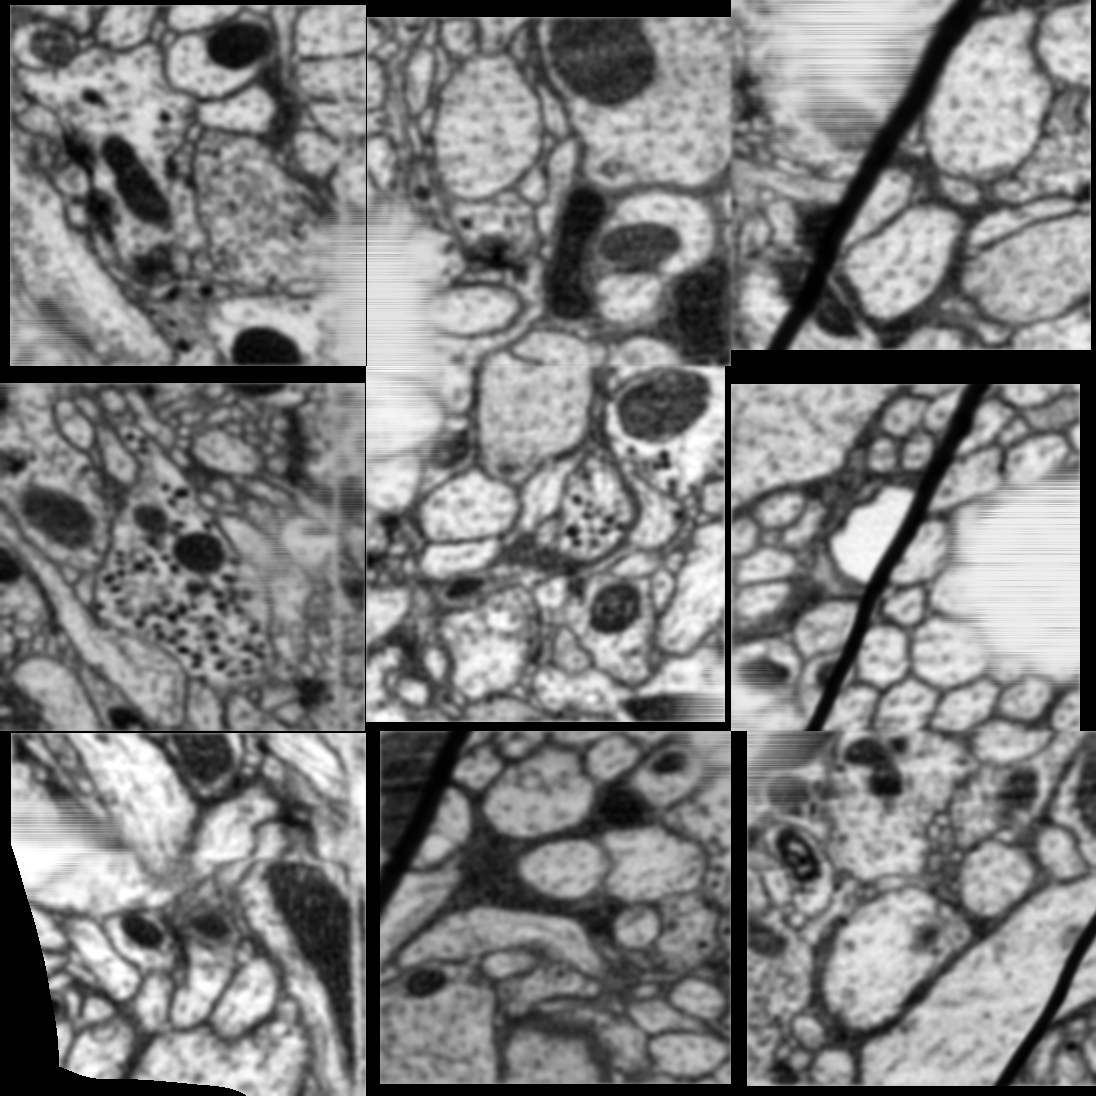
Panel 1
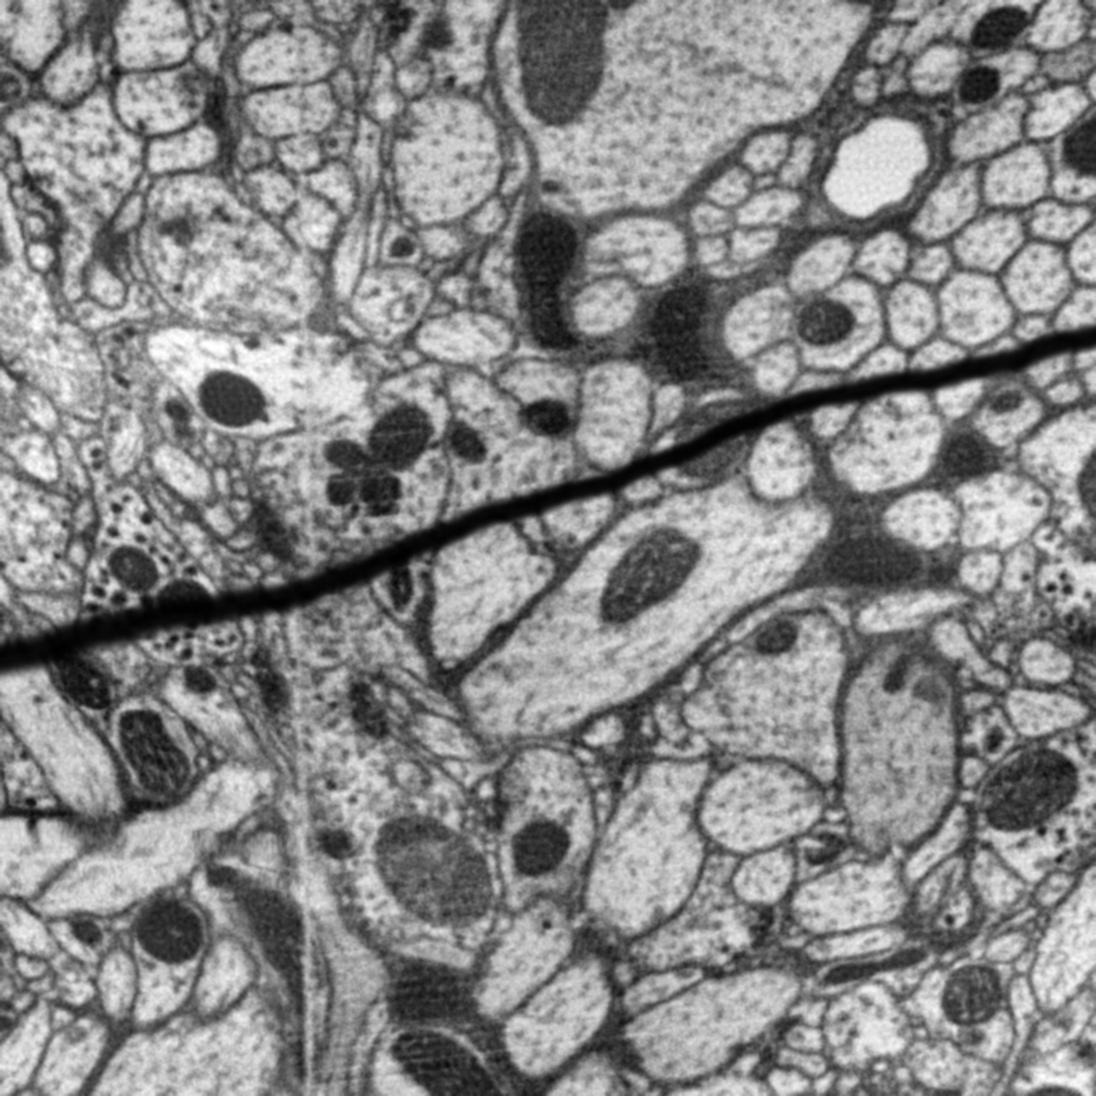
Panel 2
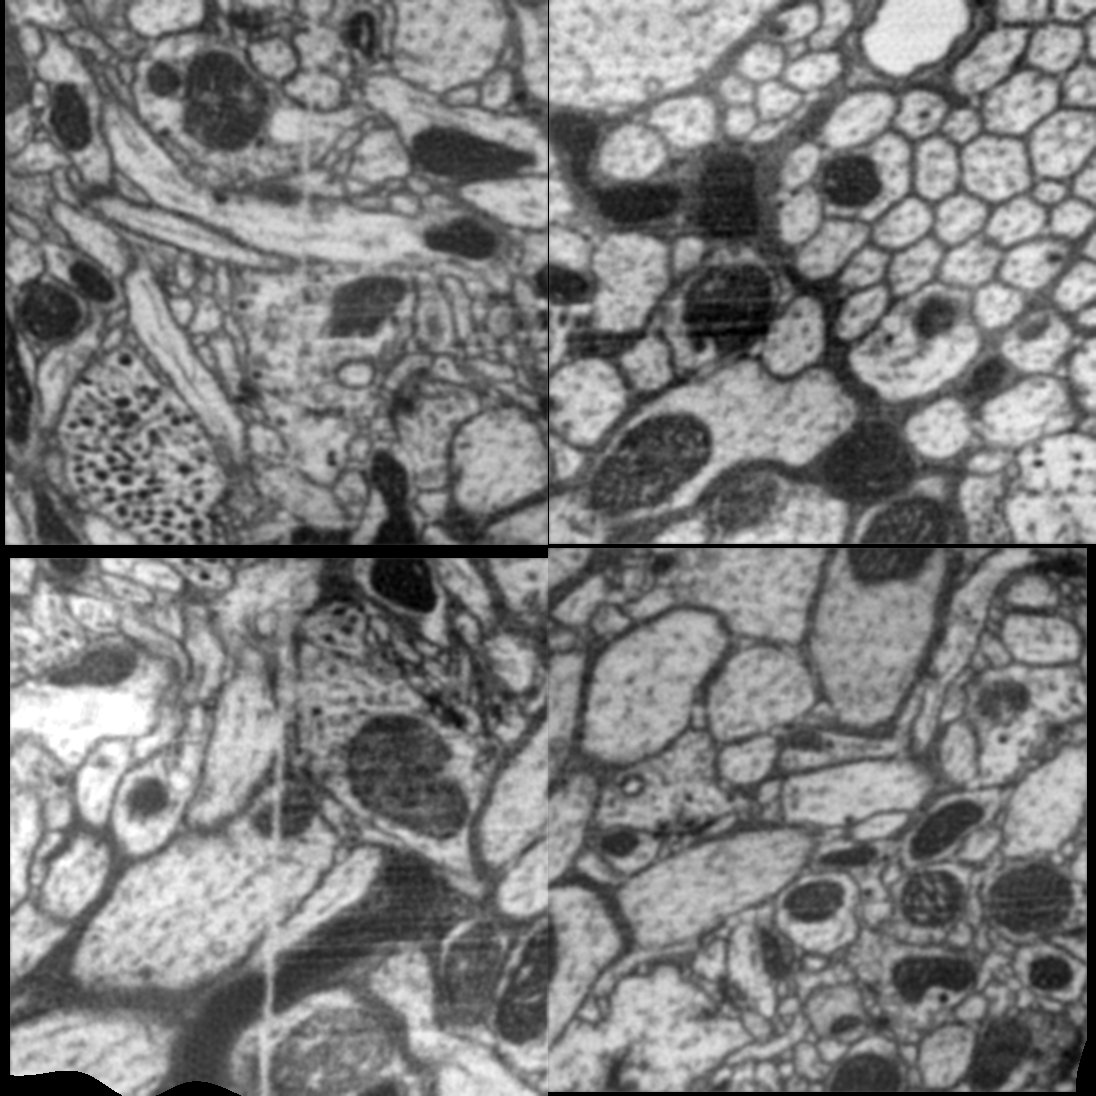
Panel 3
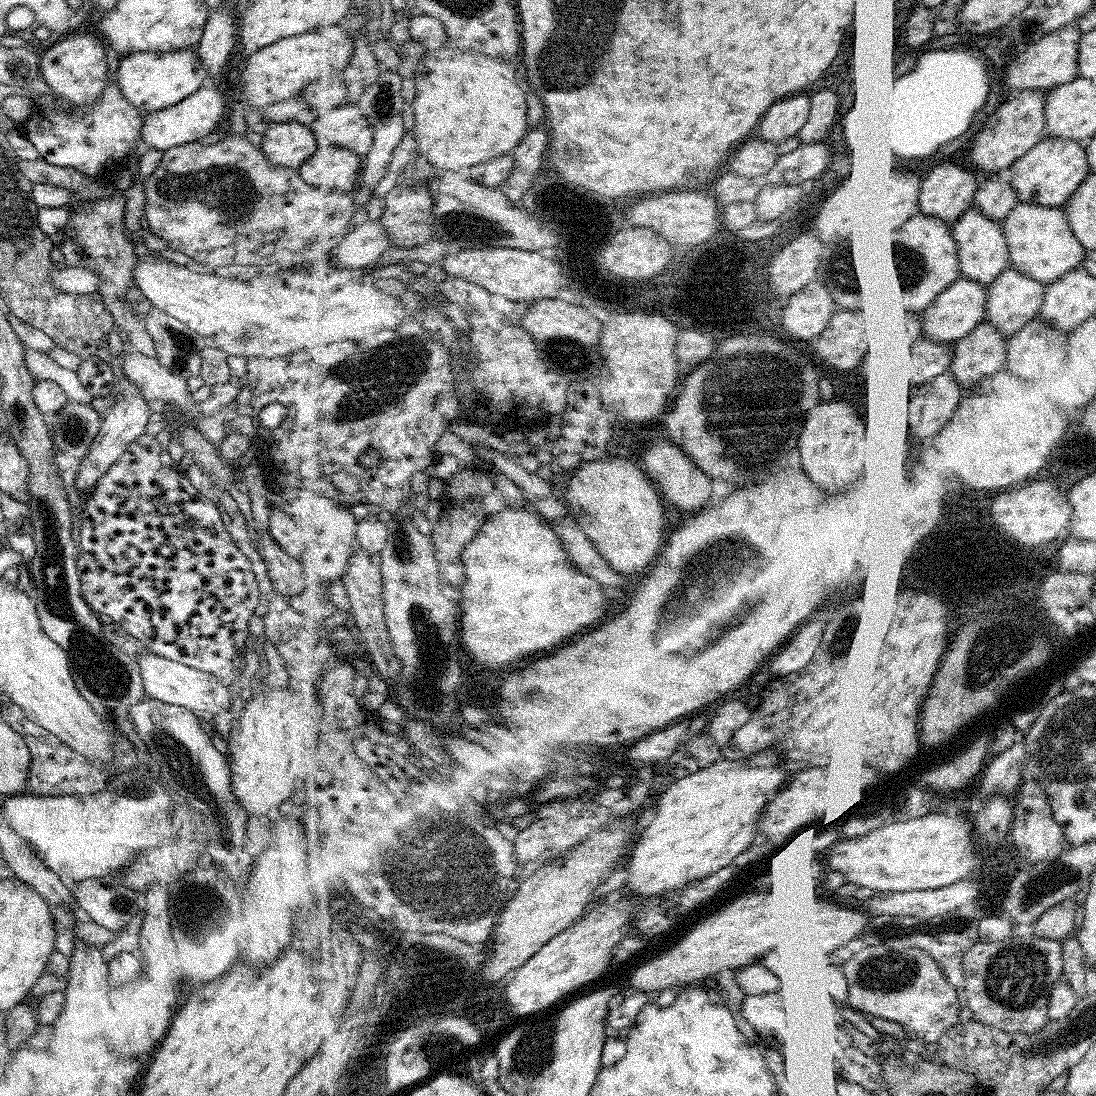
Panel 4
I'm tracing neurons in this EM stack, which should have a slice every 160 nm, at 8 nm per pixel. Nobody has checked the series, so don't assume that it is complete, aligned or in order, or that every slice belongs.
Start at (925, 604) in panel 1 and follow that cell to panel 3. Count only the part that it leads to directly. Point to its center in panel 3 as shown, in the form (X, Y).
(964, 125)

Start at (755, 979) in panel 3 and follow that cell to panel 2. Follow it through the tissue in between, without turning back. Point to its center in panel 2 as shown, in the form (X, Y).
(788, 1083)

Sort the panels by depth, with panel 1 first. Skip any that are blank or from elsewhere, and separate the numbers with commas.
1, 2, 4, 3

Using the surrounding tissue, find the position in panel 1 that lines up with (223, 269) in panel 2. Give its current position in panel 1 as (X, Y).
(262, 233)

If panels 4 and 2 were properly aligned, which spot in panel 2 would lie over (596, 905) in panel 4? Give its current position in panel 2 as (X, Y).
(593, 923)

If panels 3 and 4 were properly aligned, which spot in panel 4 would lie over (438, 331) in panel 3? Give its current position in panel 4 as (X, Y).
(453, 406)

